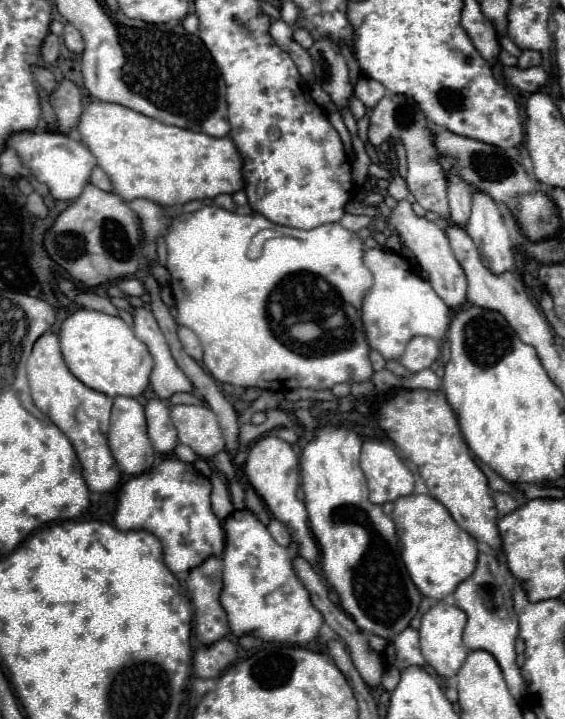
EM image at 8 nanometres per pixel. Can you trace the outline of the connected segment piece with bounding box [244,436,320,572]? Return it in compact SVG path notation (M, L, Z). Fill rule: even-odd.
M262 436L252 446L252 450L250 450L250 454L248 454L246 462L244 462L244 470L246 470L246 476L248 476L250 484L254 486L254 490L264 500L268 512L290 530L290 536L298 544L300 556L306 558L314 566L316 572L320 572L318 548L316 548L314 536L312 536L312 532L308 528L308 514L306 514L304 502L300 502L296 498L296 490L298 490L298 458L296 458L292 446L288 442L276 438L276 436Z

